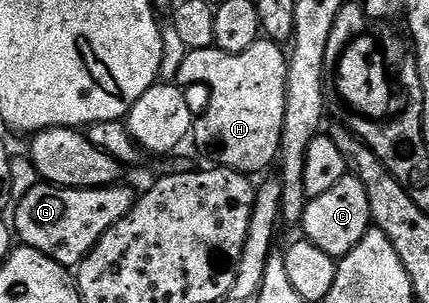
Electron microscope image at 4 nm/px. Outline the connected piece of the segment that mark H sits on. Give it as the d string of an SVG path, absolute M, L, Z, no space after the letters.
M259 40L239 54L225 54L223 50L191 50L183 53L178 66L177 81L183 87L207 86L210 89L210 103L203 114L197 115L192 131L193 141L198 141L202 150L211 150L219 158L221 165L228 170L239 170L241 174L254 176L257 170L266 170L275 165L281 148L284 128L287 55L277 42Z

